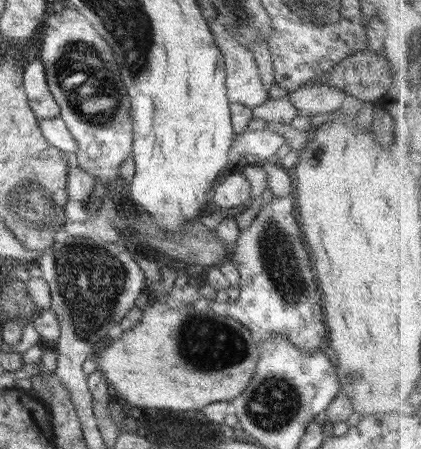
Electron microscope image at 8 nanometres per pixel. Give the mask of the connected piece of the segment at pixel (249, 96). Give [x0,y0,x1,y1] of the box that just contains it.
[207,20,273,109]

